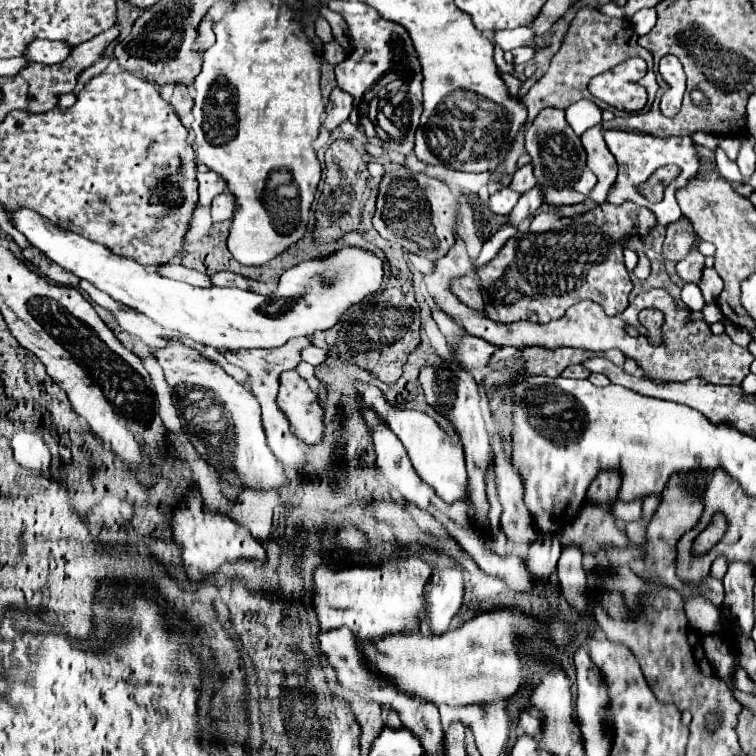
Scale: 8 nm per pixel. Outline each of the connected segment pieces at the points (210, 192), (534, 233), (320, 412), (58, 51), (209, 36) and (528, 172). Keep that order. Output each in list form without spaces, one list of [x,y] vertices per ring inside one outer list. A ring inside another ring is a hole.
[[[204,172],[204,174],[198,174],[198,188],[200,188],[198,204],[200,206],[210,206],[212,198],[226,190],[226,184],[222,182],[222,178],[218,178],[218,174]]]
[[[604,202],[574,218],[552,212],[534,216],[528,228],[518,230],[500,254],[478,270],[486,316],[498,322],[530,320],[546,324],[562,318],[572,304],[582,300],[594,300],[608,316],[622,312],[634,288],[624,264],[624,242],[634,234],[646,236],[656,226],[652,212],[634,210],[628,216],[622,208]]]
[[[286,370],[280,374],[278,408],[286,414],[300,444],[322,444],[324,408],[320,404],[320,396],[296,370]]]
[[[34,40],[26,46],[24,58],[26,62],[40,62],[40,64],[58,64],[70,54],[70,46],[62,42],[50,42],[50,40]]]
[[[206,14],[198,26],[198,42],[202,44],[202,52],[208,50],[214,42],[216,42],[216,34],[214,34],[214,22],[212,18]]]
[[[526,164],[526,166],[522,166],[520,170],[516,170],[510,186],[512,186],[516,192],[520,192],[520,194],[532,190],[532,188],[536,186],[536,180],[534,180],[534,174],[532,174],[532,166]]]

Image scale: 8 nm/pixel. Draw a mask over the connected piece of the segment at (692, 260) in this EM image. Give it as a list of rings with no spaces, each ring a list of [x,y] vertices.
[[[694,248],[684,260],[680,260],[676,264],[676,272],[684,282],[698,282],[702,276],[702,268],[704,268],[704,258],[698,254],[698,250]]]

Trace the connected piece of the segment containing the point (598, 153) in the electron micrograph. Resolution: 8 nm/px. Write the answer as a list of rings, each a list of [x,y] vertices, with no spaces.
[[[602,126],[588,128],[582,136],[582,146],[588,154],[588,168],[598,176],[596,188],[590,192],[590,200],[594,204],[602,204],[606,200],[606,194],[610,186],[616,182],[618,176],[618,162],[610,154],[604,136],[602,136]]]

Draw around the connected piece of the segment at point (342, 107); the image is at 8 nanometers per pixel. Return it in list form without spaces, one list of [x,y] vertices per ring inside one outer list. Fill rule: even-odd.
[[[334,88],[332,94],[330,94],[330,100],[326,104],[326,118],[324,118],[324,124],[322,124],[324,130],[334,130],[344,120],[348,120],[350,110],[352,110],[352,102],[354,102],[354,98],[350,98],[350,94]]]

